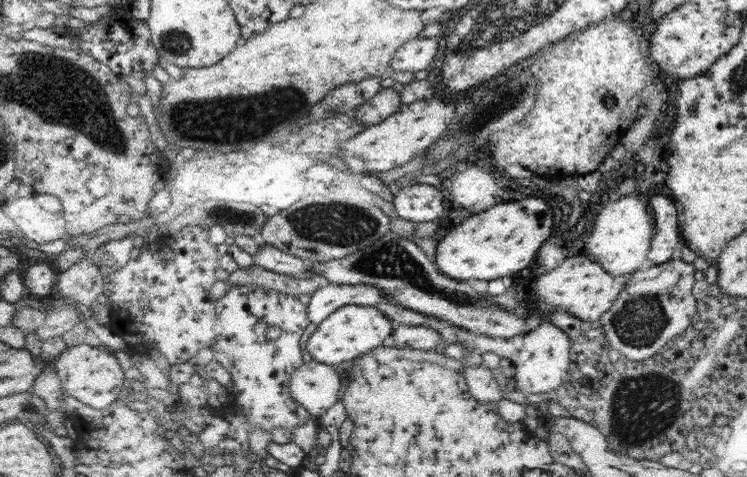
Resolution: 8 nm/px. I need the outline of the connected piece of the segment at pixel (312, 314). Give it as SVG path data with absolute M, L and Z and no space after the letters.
M334 285L324 286L305 299L307 319L312 327L330 317L336 308L346 304L358 306L374 306L378 301L386 301L382 293L374 287Z

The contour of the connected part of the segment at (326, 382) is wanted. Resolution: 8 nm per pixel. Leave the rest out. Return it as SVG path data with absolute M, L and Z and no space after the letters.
M306 357L292 374L292 399L314 417L326 414L326 409L342 394L340 376L334 370L338 368Z

